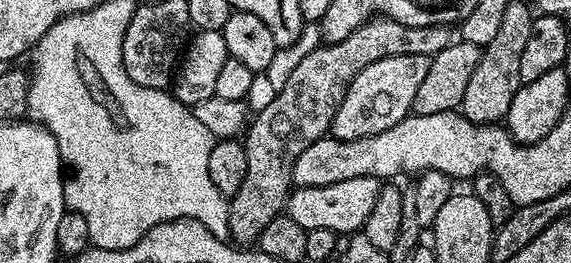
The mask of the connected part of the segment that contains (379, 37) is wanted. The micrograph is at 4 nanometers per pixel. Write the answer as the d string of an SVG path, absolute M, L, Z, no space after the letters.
M379 16L361 24L348 38L344 38L335 44L319 43L319 48L311 50L307 56L298 60L298 65L290 72L290 77L282 84L282 89L263 106L258 112L258 117L249 121L244 132L244 143L248 154L248 174L244 174L244 183L240 190L229 197L230 213L228 214L228 226L230 227L229 239L238 246L253 245L264 234L264 226L272 222L285 209L287 199L292 191L292 170L294 163L312 142L323 139L330 132L330 124L334 120L336 110L340 110L340 102L344 102L344 94L348 94L348 86L372 62L389 56L417 56L432 57L440 54L452 42L451 29L445 24L440 26L404 26L404 22L396 22L387 16Z

